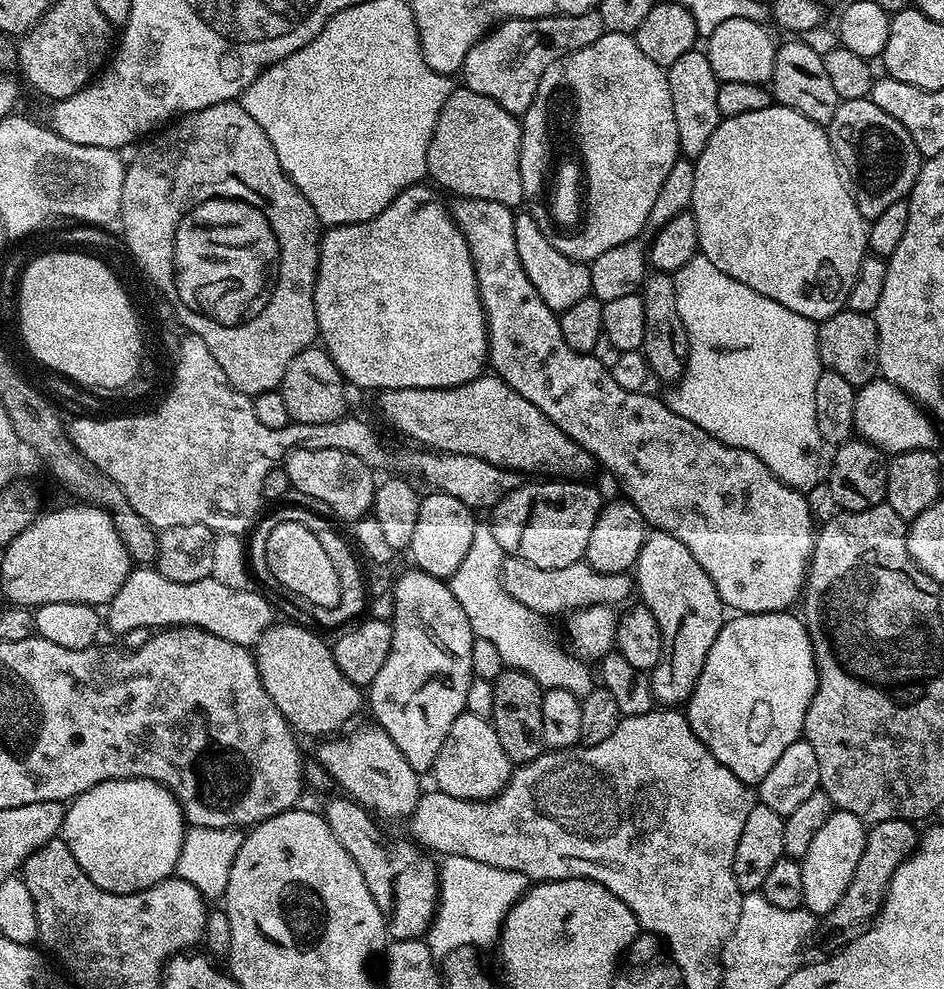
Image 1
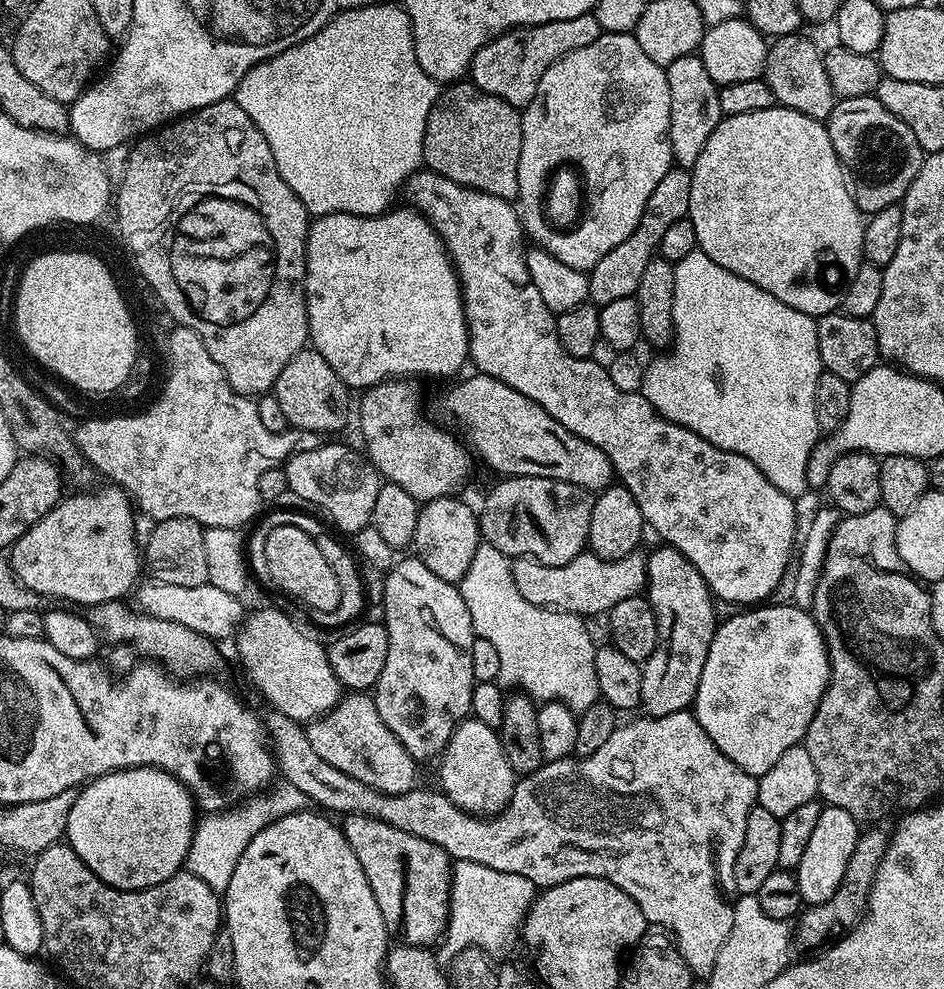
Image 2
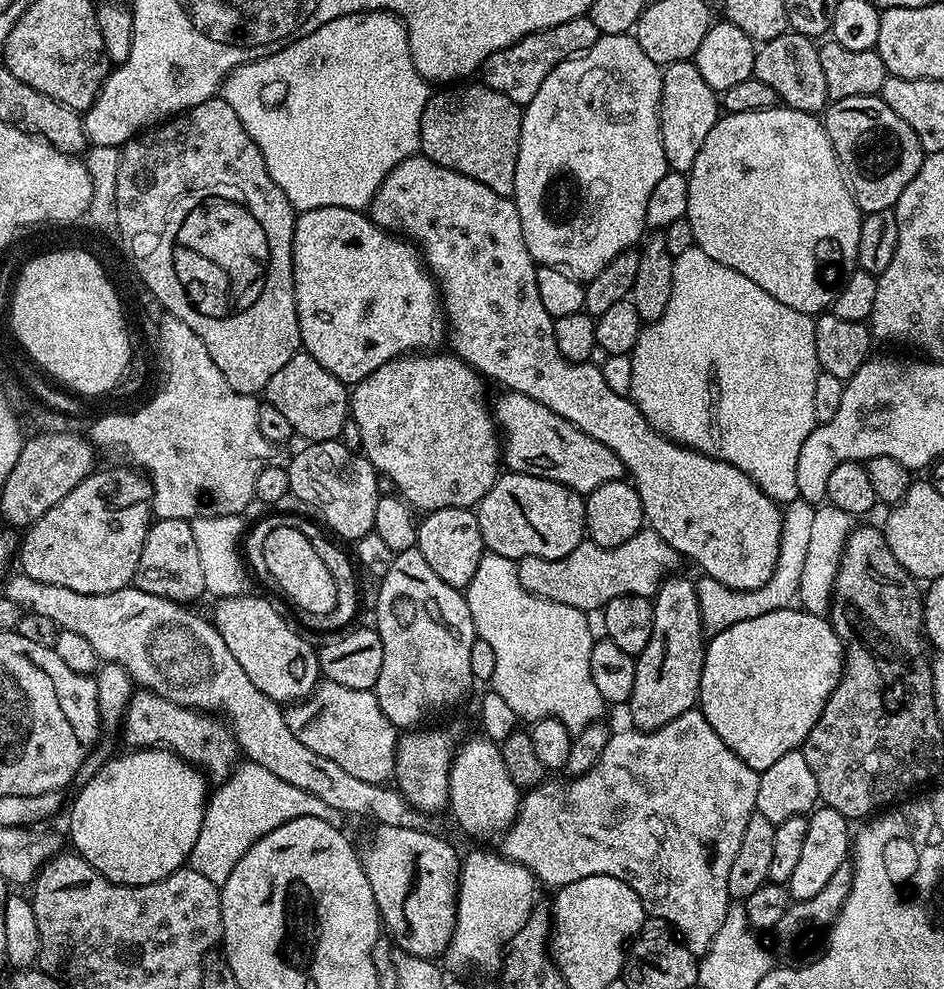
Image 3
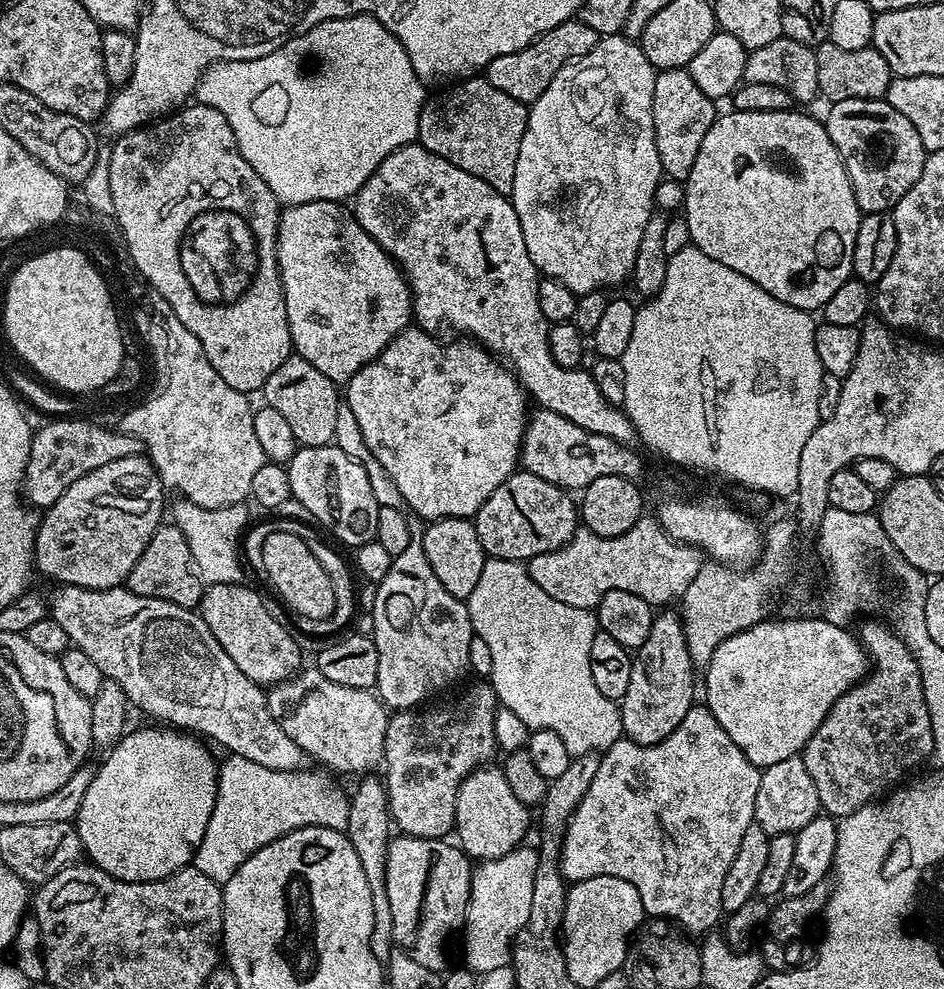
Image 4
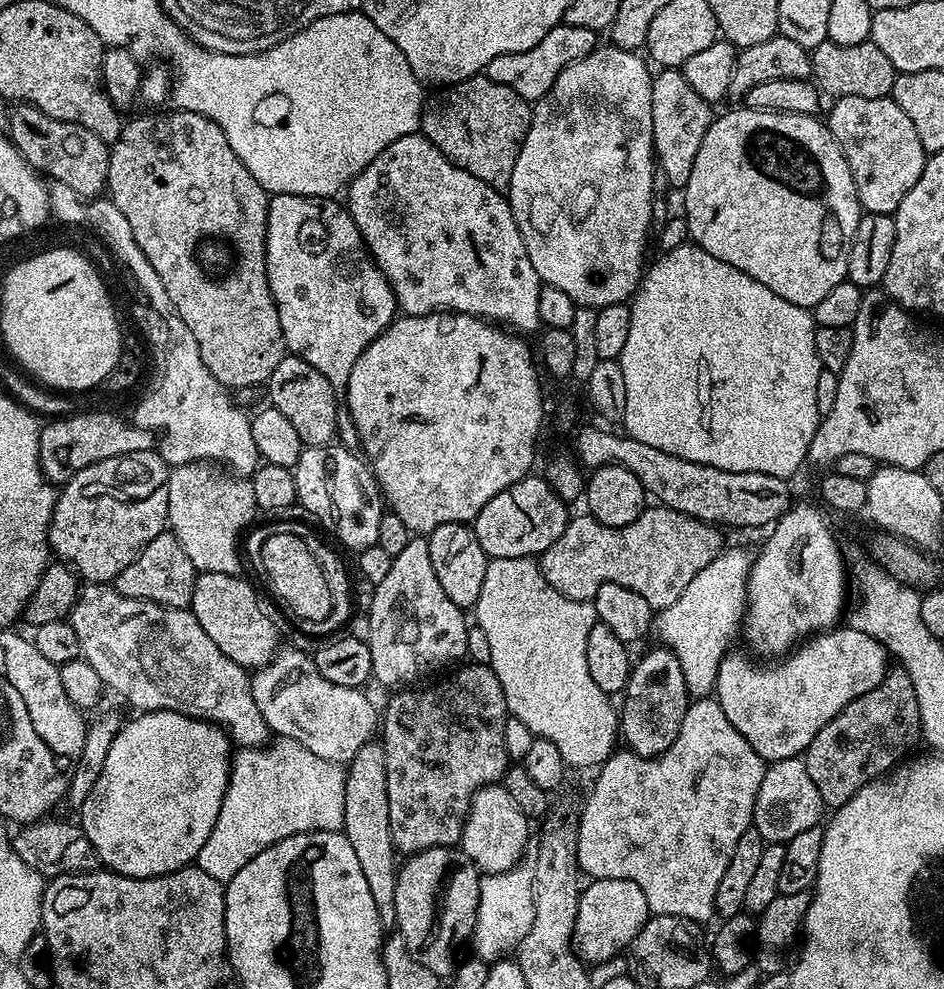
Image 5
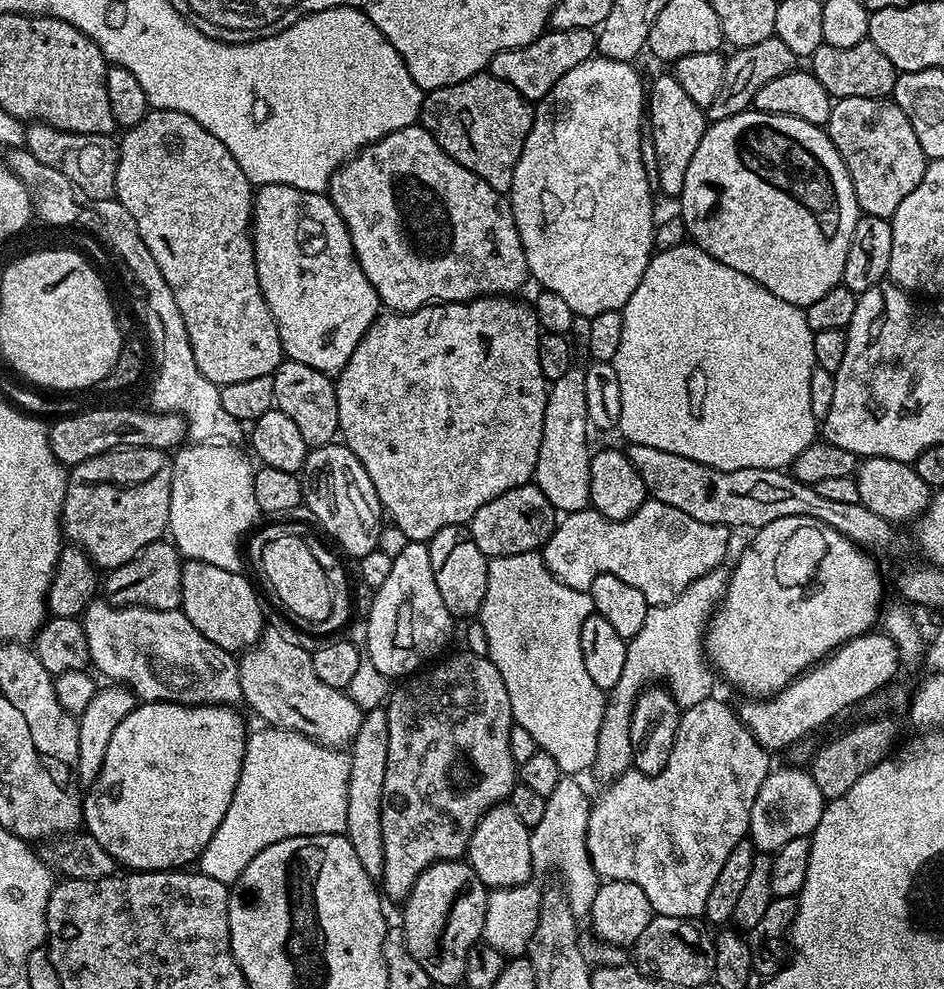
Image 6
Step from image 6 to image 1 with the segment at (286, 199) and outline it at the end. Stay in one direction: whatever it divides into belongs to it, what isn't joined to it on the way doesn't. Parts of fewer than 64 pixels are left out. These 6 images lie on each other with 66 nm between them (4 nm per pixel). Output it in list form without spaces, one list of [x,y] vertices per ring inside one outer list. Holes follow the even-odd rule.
[[[423,183],[411,184],[409,188],[402,190],[402,194],[398,194],[398,198],[394,198],[394,202],[390,202],[390,206],[386,206],[386,210],[382,210],[382,214],[366,222],[328,228],[320,237],[320,257],[314,286],[314,314],[318,340],[351,387],[353,384],[356,388],[376,388],[375,390],[453,388],[475,380],[485,371],[488,358],[488,318],[484,315],[484,307],[480,301],[472,255],[466,238],[460,233],[460,227],[452,218],[449,205],[443,204],[431,192],[431,187],[424,187]]]

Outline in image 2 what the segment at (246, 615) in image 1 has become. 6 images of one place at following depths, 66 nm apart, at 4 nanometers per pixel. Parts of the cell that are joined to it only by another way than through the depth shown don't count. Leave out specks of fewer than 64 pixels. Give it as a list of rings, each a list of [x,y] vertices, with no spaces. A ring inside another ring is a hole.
[[[155,582],[141,583],[135,589],[135,607],[154,618],[166,618],[170,622],[178,622],[182,626],[190,626],[190,630],[201,632],[214,642],[221,642],[237,635],[238,629],[246,619],[244,600],[234,594],[226,594],[226,590],[218,590],[213,584],[202,586],[166,586]]]

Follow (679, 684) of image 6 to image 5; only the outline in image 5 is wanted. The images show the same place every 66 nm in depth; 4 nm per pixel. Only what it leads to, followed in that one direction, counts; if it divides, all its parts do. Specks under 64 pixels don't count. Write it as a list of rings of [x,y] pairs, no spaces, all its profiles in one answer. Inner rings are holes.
[[[729,547],[709,562],[698,575],[682,590],[678,602],[671,606],[659,609],[654,616],[654,636],[657,636],[659,643],[668,648],[678,658],[682,666],[682,674],[688,683],[688,694],[692,698],[708,698],[713,695],[720,663],[723,662],[726,653],[729,651],[728,643],[732,635],[739,633],[742,628],[742,621],[748,602],[748,569],[750,567],[749,557],[744,557],[738,549]]]

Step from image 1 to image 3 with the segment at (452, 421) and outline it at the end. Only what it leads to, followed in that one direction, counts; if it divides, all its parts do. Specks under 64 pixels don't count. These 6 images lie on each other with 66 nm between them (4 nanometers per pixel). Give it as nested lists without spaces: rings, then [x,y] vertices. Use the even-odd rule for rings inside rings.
[[[507,390],[499,394],[494,400],[494,415],[502,433],[502,460],[507,471],[546,478],[581,494],[598,490],[602,482],[625,479],[624,463],[610,446],[602,446],[598,438],[590,438],[590,434],[566,422],[566,418],[554,414],[550,406],[542,406],[542,402],[526,398],[526,394]]]

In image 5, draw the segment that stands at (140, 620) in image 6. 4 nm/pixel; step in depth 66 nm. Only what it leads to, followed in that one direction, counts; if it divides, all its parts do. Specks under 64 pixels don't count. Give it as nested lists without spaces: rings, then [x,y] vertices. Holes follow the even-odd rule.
[[[85,583],[72,608],[70,622],[78,634],[81,657],[94,666],[98,678],[117,692],[130,707],[141,712],[177,712],[196,720],[210,720],[225,729],[233,743],[240,748],[258,748],[269,739],[268,723],[254,702],[249,673],[238,662],[226,658],[206,630],[198,626],[198,618],[188,608],[171,608],[149,600],[126,598],[111,583]]]

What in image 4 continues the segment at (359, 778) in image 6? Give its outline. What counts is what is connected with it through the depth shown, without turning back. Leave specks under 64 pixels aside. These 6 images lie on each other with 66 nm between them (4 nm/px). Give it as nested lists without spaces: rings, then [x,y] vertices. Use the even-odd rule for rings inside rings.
[[[368,774],[361,780],[364,781],[348,796],[350,822],[346,835],[354,846],[354,854],[358,854],[358,862],[362,862],[366,886],[370,886],[370,898],[374,902],[374,934],[370,936],[370,946],[374,950],[374,958],[378,958],[380,964],[387,965],[394,947],[394,922],[390,915],[390,898],[386,896],[386,854],[388,841],[394,835],[394,825],[383,779],[379,775]]]

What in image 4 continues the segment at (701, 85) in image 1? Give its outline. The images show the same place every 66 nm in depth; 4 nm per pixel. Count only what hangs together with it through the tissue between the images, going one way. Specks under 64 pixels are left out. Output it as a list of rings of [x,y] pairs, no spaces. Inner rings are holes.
[[[666,68],[656,73],[654,82],[654,142],[658,146],[661,173],[667,179],[687,181],[690,170],[698,158],[702,138],[706,130],[715,122],[718,115],[717,105],[694,83],[687,68]]]

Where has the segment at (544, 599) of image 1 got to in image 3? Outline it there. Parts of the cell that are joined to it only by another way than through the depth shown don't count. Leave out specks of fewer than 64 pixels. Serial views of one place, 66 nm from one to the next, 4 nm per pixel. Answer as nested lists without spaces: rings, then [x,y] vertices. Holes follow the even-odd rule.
[[[641,530],[638,534],[634,534],[634,538],[630,538],[630,542],[622,542],[622,546],[603,548],[597,544],[585,542],[579,544],[574,550],[570,550],[570,554],[566,554],[566,558],[547,560],[527,556],[517,563],[516,569],[522,586],[526,586],[526,590],[530,590],[530,594],[554,602],[562,602],[562,606],[574,606],[578,610],[592,614],[595,613],[595,608],[596,611],[603,609],[604,604],[610,602],[610,598],[619,596],[655,597],[660,585],[679,569],[676,568],[679,564],[682,564],[680,553],[675,552],[657,532]]]

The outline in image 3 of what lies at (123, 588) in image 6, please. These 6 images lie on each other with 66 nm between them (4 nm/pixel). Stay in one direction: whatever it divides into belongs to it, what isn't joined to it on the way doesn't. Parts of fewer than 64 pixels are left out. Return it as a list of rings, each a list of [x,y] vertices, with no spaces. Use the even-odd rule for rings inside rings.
[[[178,518],[157,519],[149,527],[148,537],[142,546],[142,558],[138,558],[138,570],[132,584],[146,594],[177,602],[192,602],[188,600],[196,600],[205,595],[206,578],[202,575],[202,561],[189,521]]]

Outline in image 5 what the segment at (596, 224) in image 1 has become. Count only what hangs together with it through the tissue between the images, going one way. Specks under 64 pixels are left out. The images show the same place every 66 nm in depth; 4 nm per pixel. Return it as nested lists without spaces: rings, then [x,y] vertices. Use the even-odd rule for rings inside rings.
[[[598,46],[586,58],[566,66],[562,74],[550,86],[542,99],[535,101],[532,109],[530,130],[522,142],[518,162],[514,162],[514,174],[506,193],[508,205],[512,208],[514,222],[526,242],[526,254],[530,254],[530,266],[538,278],[549,288],[562,290],[577,306],[597,310],[611,304],[622,304],[631,301],[640,286],[642,273],[646,268],[644,247],[648,244],[648,232],[652,228],[652,174],[654,169],[654,149],[652,147],[652,78],[648,72],[650,64],[639,51],[627,52],[615,46]]]

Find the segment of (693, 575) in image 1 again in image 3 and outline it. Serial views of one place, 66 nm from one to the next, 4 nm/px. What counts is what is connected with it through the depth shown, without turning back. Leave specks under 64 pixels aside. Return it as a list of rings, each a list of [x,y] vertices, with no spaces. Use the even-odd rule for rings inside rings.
[[[673,574],[656,591],[652,600],[650,642],[646,642],[646,650],[636,657],[634,690],[626,705],[633,729],[653,732],[697,707],[705,647],[706,633],[696,585],[691,579],[683,580],[680,574]]]

